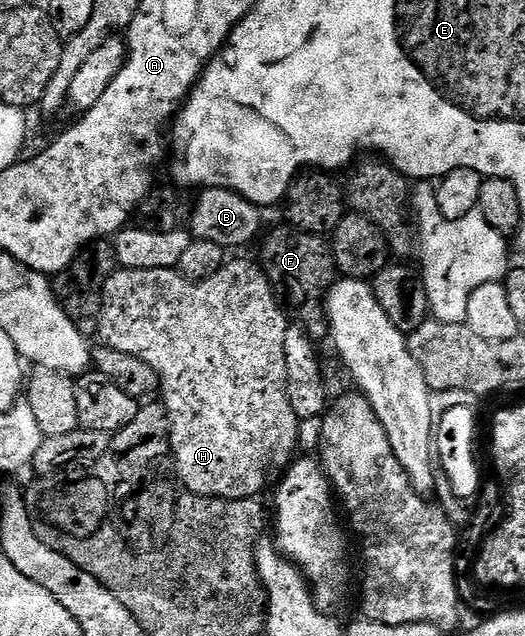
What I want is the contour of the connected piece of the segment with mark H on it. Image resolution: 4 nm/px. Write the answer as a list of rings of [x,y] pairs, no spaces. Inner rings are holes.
[[[254,259],[231,260],[219,267],[211,276],[203,279],[187,279],[175,268],[125,268],[120,267],[111,273],[111,277],[103,287],[103,309],[99,315],[97,336],[102,343],[113,350],[122,350],[125,354],[133,354],[133,358],[141,358],[153,366],[159,376],[158,395],[167,409],[169,421],[170,455],[173,457],[173,468],[176,468],[177,479],[183,487],[195,492],[198,496],[222,496],[226,500],[246,500],[258,497],[259,491],[267,484],[274,468],[286,469],[296,455],[295,447],[299,444],[299,427],[301,421],[293,414],[291,399],[287,393],[287,367],[285,366],[285,330],[289,320],[279,309],[280,297],[271,287],[269,278],[262,267]]]

